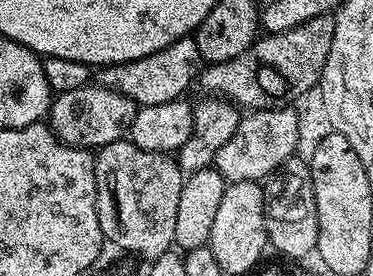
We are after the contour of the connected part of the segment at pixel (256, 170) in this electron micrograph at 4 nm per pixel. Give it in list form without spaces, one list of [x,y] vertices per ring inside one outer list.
[[[291,107],[257,109],[240,116],[237,131],[229,135],[229,143],[215,156],[214,168],[228,181],[262,182],[281,163],[296,156],[299,145],[299,117]]]

